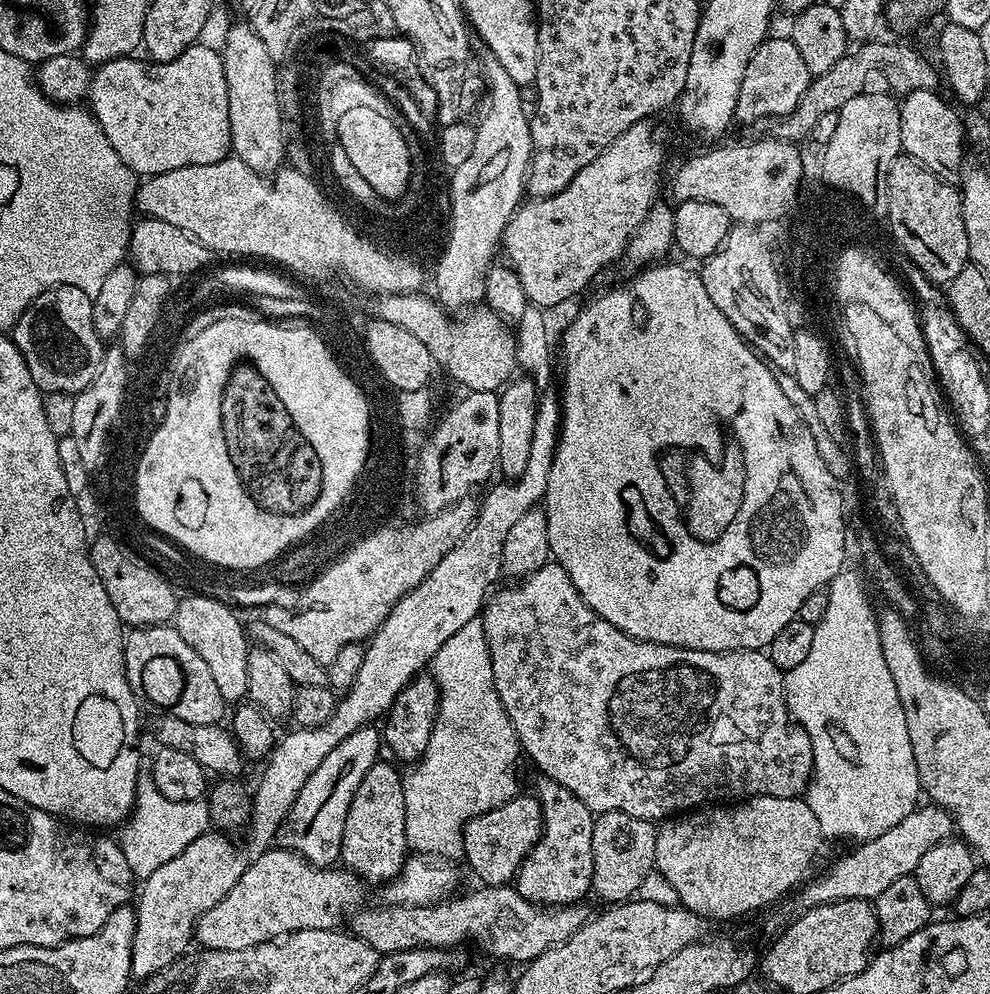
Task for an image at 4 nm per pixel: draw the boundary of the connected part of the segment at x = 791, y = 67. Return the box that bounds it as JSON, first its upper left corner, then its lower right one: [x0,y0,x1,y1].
[736,38,810,124]

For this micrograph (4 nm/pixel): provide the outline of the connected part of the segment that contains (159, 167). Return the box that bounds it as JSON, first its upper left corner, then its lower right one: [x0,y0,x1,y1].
[35,42,232,178]

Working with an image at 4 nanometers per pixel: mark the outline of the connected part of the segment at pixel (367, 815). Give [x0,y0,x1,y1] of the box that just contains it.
[339,762,410,885]

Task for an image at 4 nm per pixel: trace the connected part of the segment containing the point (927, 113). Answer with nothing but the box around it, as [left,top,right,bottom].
[899,90,964,181]

